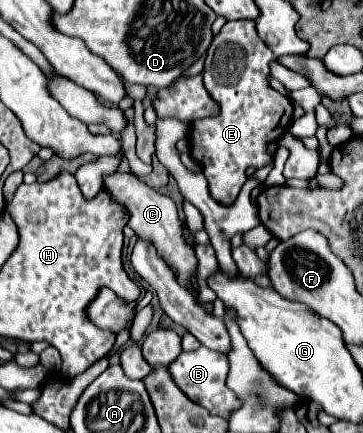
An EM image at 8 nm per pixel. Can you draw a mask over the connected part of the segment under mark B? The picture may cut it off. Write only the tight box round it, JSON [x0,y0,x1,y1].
[169,346,241,416]

